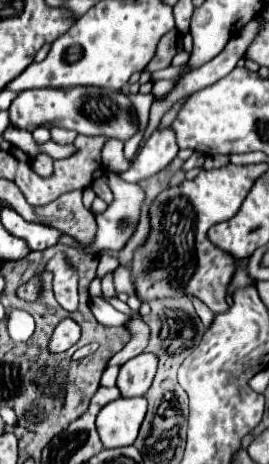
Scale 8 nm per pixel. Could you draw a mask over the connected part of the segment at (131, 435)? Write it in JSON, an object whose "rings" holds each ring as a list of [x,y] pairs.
{"rings":[[[117,398],[97,414],[97,432],[105,448],[131,446],[147,412],[145,398]]]}

